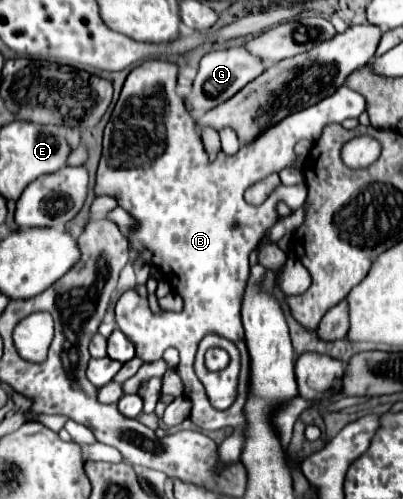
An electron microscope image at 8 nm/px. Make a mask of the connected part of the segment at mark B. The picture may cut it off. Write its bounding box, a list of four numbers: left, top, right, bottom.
[95,61,367,467]

